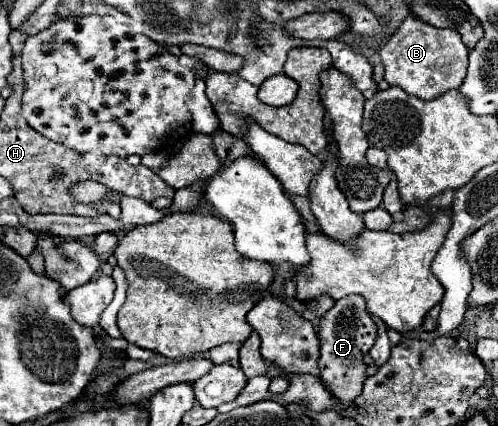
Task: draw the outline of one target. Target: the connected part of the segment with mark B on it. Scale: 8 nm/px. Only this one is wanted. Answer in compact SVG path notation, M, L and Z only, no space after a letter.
M414 16L404 18L398 30L380 46L380 58L386 68L384 80L420 100L434 100L448 90L460 88L468 68L468 48L458 32L432 28Z

